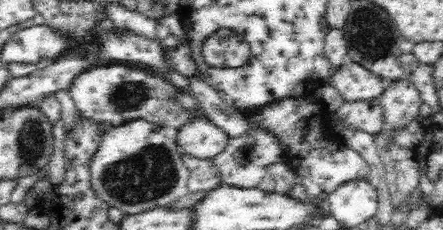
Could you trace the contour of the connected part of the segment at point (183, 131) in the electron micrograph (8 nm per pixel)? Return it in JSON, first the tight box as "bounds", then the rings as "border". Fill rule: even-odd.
{"bounds":[172,116,230,160],"border":[[[201,116],[172,130],[180,153],[201,160],[214,159],[225,150],[230,139],[226,131]]]}

